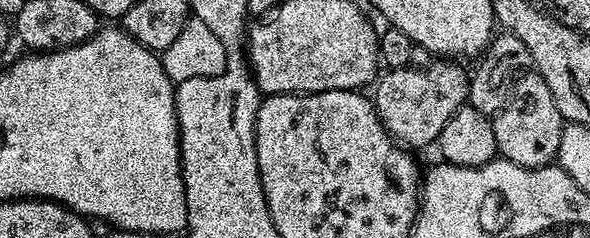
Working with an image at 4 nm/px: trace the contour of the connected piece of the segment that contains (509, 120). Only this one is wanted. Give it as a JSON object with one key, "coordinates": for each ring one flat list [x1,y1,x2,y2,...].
{"coordinates":[[535,70,525,71,515,81,508,104,491,122,496,151,503,159,527,168,546,168,556,160,566,121,554,106,554,94]]}

